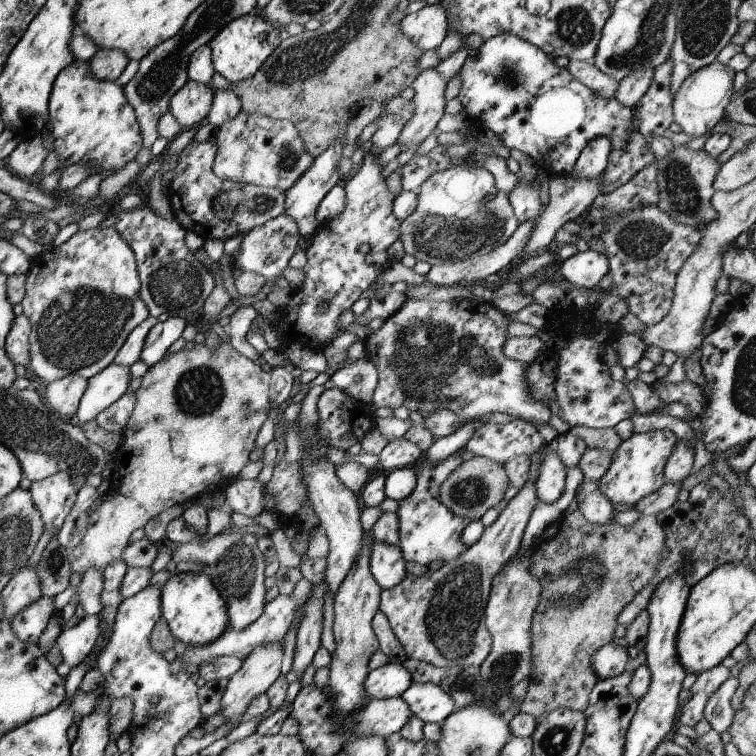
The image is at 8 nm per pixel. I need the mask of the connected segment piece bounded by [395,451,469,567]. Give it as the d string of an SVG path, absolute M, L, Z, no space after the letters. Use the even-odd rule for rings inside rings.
M462 451L453 453L445 462L429 464L422 458L413 466L415 470L415 488L403 500L398 500L395 512L398 522L399 548L404 561L417 562L426 566L429 562L441 560L449 562L463 554L467 546L461 542L461 532L468 524L467 518L449 512L442 502L437 500L442 482L461 464L466 455Z

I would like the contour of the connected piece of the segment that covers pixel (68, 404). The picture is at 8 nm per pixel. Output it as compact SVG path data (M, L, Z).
M70 372L46 385L44 400L47 400L47 404L58 416L71 418L77 410L81 395L85 392L86 384L86 378Z

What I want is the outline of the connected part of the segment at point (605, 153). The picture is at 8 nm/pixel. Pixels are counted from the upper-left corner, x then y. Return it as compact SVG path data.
M595 138L579 153L573 170L571 170L571 178L597 178L599 174L605 170L605 166L610 163L614 146L607 138Z

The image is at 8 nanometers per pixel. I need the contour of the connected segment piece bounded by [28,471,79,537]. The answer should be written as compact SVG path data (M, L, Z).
M56 472L51 476L45 477L39 481L30 482L28 487L29 496L33 506L38 510L38 513L41 517L41 522L43 522L43 530L45 534L55 537L56 534L63 527L63 519L69 510L74 505L76 494L78 490L75 490L78 485L73 484L73 480L70 478L70 475L67 472Z

